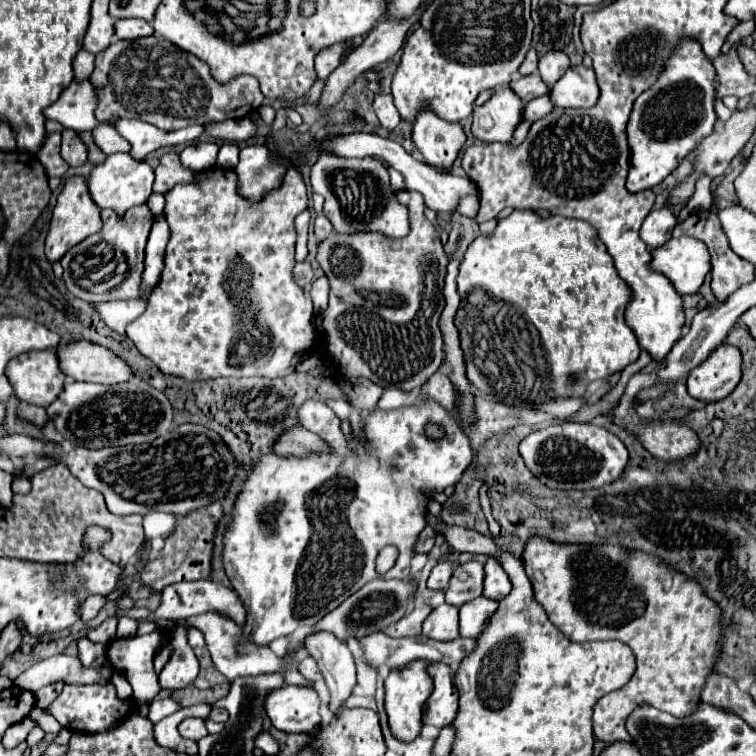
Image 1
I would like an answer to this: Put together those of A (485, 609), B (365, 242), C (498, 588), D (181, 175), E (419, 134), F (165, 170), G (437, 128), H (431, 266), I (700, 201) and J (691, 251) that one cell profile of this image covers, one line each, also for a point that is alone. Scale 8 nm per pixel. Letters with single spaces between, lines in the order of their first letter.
A
B H
C
D F
E G
I
J

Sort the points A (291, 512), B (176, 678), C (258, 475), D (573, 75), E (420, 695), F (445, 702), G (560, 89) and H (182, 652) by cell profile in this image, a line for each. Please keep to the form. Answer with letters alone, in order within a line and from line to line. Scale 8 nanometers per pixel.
A C
B H
D G
E
F

